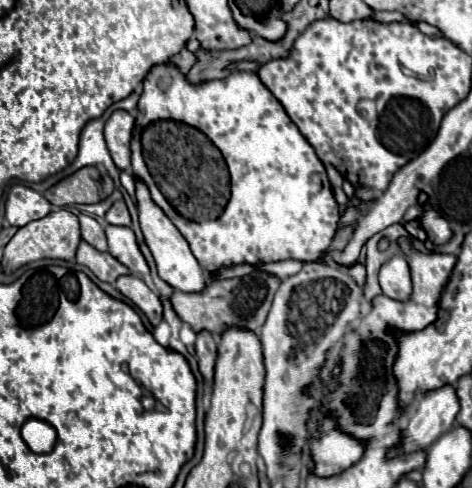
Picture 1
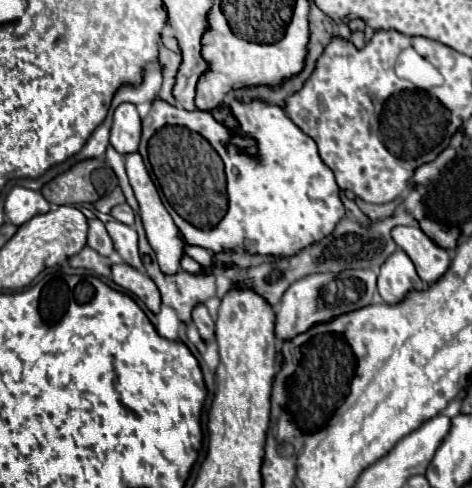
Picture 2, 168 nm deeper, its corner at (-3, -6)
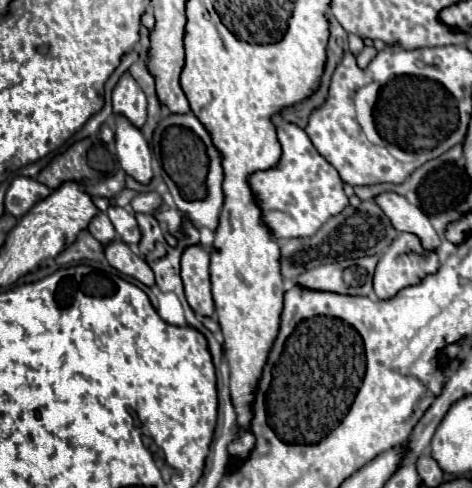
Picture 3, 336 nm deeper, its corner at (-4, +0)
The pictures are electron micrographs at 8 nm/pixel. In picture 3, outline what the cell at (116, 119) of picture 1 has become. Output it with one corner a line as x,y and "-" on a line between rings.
125,73
113,89
113,113
131,121
133,127
141,129
147,121
147,99
135,79

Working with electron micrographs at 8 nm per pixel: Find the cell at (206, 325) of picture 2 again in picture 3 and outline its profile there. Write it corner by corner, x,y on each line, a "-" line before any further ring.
203,245
185,249
181,257
181,277
191,309
201,317
213,317
215,309
209,293
209,255

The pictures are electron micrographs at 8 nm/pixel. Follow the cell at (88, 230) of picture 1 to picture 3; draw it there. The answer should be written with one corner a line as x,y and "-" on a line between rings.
97,213
97,215
91,219
87,231
89,231
99,243
103,243
103,245
107,245
107,243
111,243
111,241
117,239
115,227
113,227
113,223
109,221
109,217
107,217
105,213

